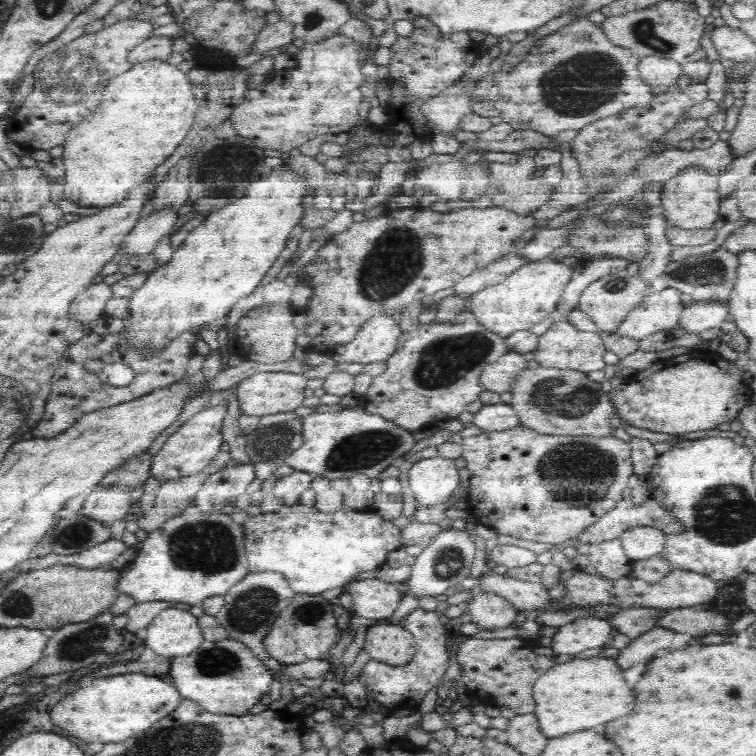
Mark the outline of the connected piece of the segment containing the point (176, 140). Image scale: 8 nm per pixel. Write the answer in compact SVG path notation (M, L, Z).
M160 60L140 62L128 72L112 79L103 90L99 107L79 122L63 145L61 158L65 174L60 181L64 183L65 202L76 203L80 207L110 207L124 200L130 189L140 184L140 180L146 181L150 174L154 174L154 168L172 156L192 126L196 114L193 88L185 73Z

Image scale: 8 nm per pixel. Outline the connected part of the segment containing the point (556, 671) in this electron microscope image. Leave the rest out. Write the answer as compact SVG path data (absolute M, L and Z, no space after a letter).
M596 656L588 660L572 659L554 664L533 685L532 713L540 732L548 738L604 724L608 720L628 714L632 708L632 688L622 678L622 670L614 664L614 659Z

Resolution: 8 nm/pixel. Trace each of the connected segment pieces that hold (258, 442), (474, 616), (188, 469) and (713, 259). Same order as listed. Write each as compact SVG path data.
M293 411L261 416L258 428L245 437L246 452L256 462L284 461L300 448L300 419Z
M480 593L473 597L469 609L470 622L486 632L496 632L512 626L512 622L519 614L517 609L500 596Z
M224 395L224 400L220 404L210 406L206 412L196 413L191 418L177 423L174 426L175 432L168 436L162 448L153 457L150 476L166 483L196 474L210 464L211 458L220 451L220 445L223 442L221 424L224 417L228 416L228 412L229 399Z
M722 247L703 255L692 255L682 261L670 262L666 265L662 276L668 287L678 290L686 301L708 301L728 304L731 292L738 280L739 255Z

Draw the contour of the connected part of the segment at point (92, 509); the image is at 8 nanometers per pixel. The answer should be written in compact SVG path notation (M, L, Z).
M96 488L84 500L80 514L110 527L128 514L129 493L114 488Z

